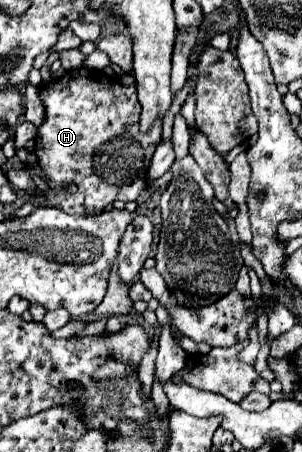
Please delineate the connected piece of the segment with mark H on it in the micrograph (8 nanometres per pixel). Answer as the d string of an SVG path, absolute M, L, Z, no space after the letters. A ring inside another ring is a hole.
M76 68L40 86L40 100L44 104L44 122L34 138L34 154L50 178L48 206L58 206L68 214L94 216L116 200L136 200L144 190L144 168L148 168L162 136L160 124L152 132L142 134L142 138L136 132L136 120L140 118L136 86L122 86L98 70ZM66 182L74 182L78 192L64 194L60 186Z

